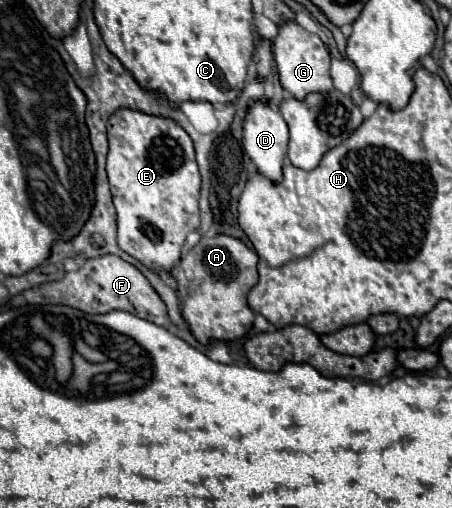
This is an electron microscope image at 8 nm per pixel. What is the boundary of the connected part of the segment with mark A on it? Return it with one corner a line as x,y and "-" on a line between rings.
216,235
216,237
202,237
176,265
174,269
174,279
178,281
178,287
184,295
184,303
182,303
182,317
186,319
186,323
190,325
192,335
202,343
208,345
210,341
230,341
230,339
238,339
244,337
254,323
254,311
248,307
246,303
246,295
248,291
256,285
258,281
258,255
248,249
240,239
230,237
230,235

